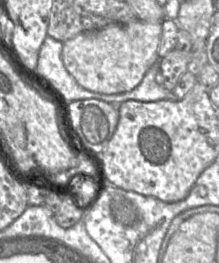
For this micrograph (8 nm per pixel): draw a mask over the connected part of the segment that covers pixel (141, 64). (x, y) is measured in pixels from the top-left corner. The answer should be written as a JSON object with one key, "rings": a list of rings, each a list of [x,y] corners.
{"rings":[[[131,20],[111,23],[89,32],[83,32],[63,42],[62,61],[66,70],[86,90],[100,94],[121,94],[136,88],[148,69],[160,57],[158,47],[162,23]]]}

